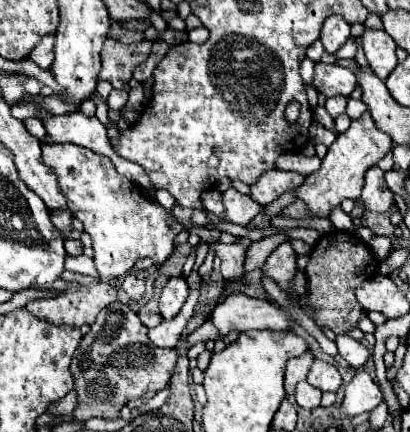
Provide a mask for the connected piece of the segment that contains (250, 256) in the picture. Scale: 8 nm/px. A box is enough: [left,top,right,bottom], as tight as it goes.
[245,232,287,272]

